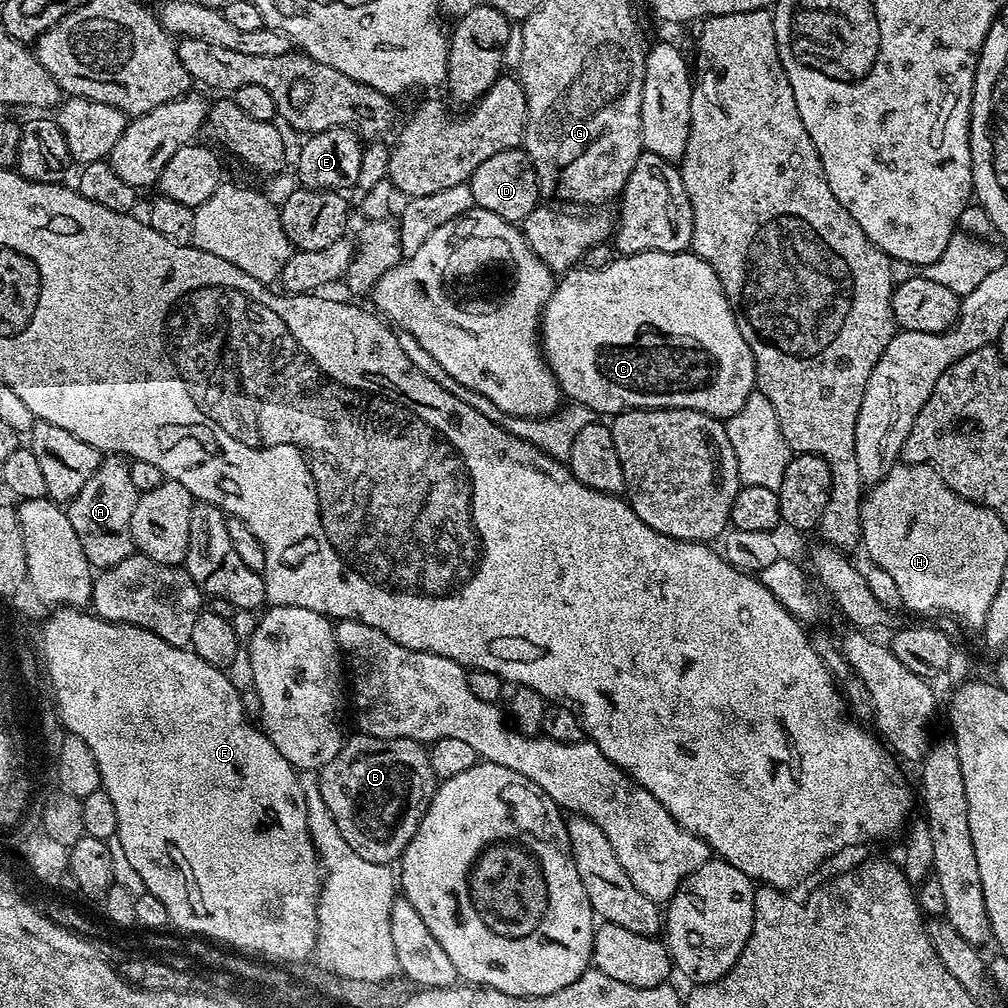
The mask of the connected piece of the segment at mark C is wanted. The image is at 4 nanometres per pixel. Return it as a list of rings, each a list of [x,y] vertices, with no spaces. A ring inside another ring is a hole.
[[[689,250],[687,252],[643,252],[642,254],[634,254],[633,256],[620,256],[613,259],[610,266],[605,268],[585,268],[577,266],[559,277],[556,289],[552,291],[552,297],[548,299],[548,305],[544,307],[542,317],[542,351],[547,359],[548,368],[556,376],[557,382],[560,383],[561,393],[569,401],[584,404],[591,412],[597,414],[619,414],[627,412],[630,408],[689,408],[690,410],[698,410],[707,416],[715,416],[717,418],[729,418],[736,412],[742,410],[745,402],[754,393],[756,388],[756,367],[754,366],[754,356],[750,354],[750,346],[746,346],[746,338],[742,338],[742,330],[738,330],[738,322],[736,316],[732,313],[730,302],[726,298],[726,294],[722,290],[722,282],[718,282],[718,274],[708,265],[701,256],[697,256],[695,252]]]

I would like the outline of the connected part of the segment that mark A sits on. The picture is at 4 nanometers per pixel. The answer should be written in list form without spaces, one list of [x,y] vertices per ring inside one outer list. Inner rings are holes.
[[[108,454],[101,459],[98,470],[86,486],[78,490],[74,499],[67,501],[70,526],[74,526],[74,534],[78,534],[78,542],[82,542],[82,550],[93,569],[109,568],[133,555],[130,518],[134,514],[137,495],[128,464],[119,455]]]

